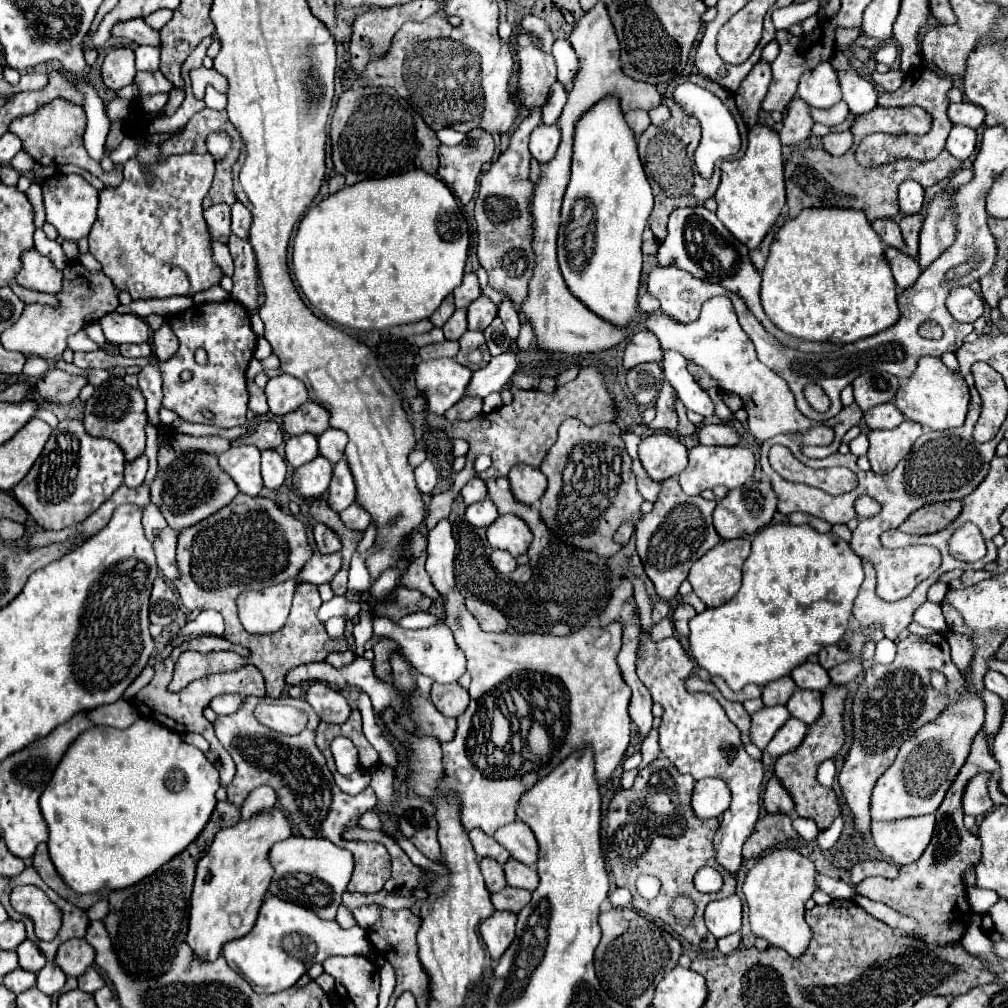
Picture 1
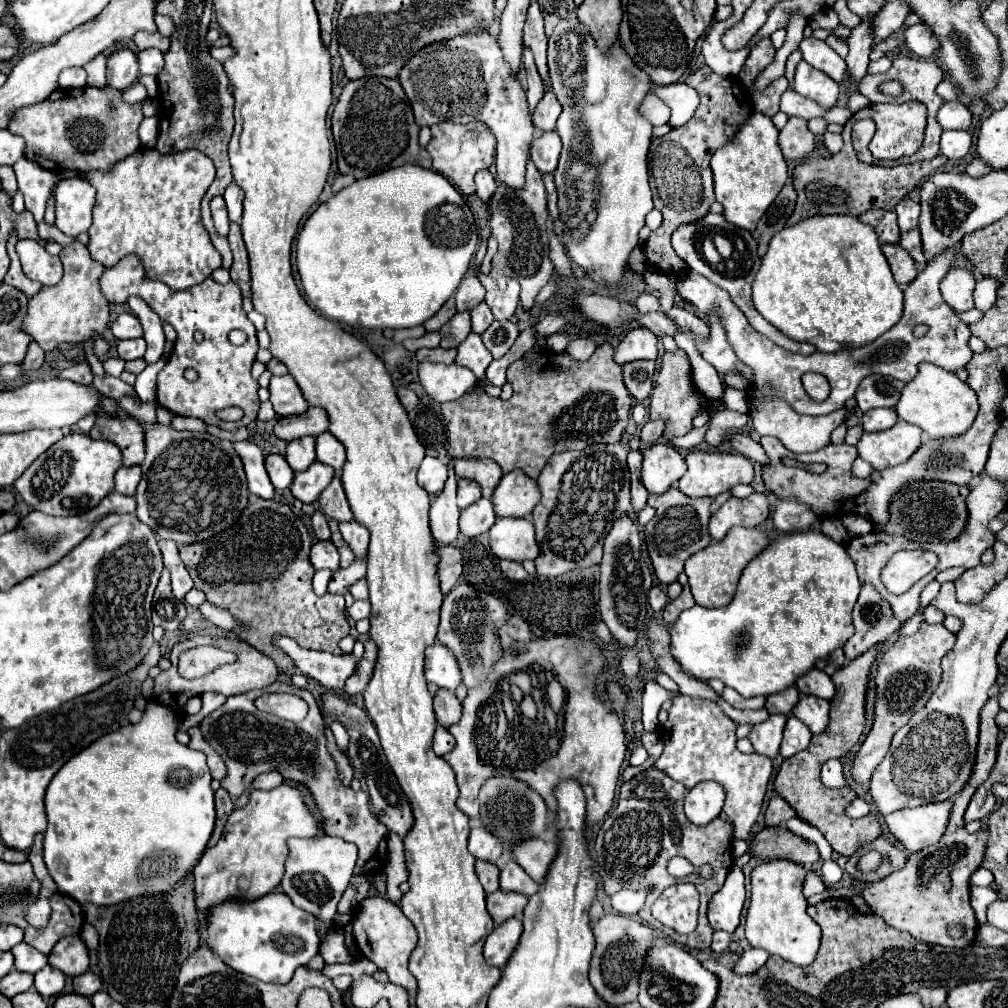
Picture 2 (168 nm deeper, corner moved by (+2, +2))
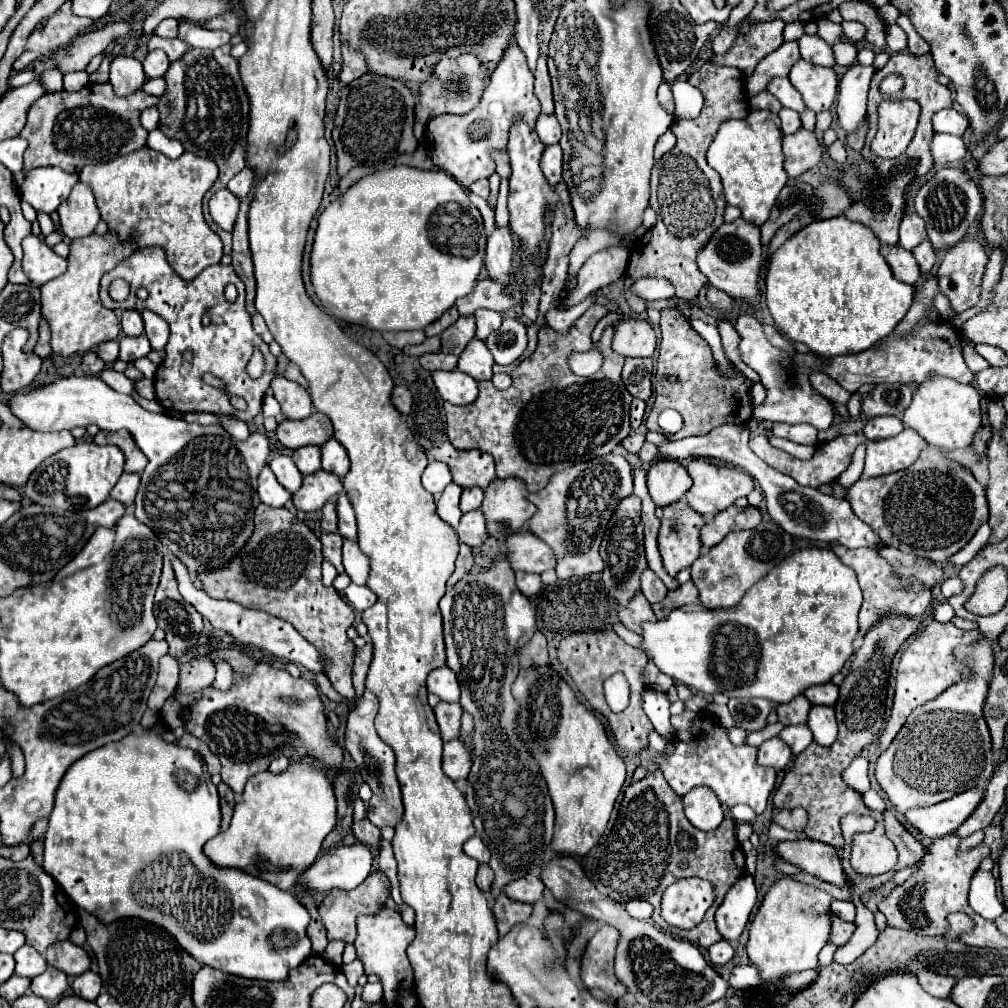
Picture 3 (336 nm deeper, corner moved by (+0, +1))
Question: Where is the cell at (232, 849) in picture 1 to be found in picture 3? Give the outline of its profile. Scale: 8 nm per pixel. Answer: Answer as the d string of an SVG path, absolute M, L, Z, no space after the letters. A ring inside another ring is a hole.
M291 763L289 769L281 775L263 771L247 781L243 801L235 805L229 829L215 835L203 847L203 853L219 869L241 869L285 891L287 887L295 885L295 877L299 877L299 873L317 859L323 839L335 827L335 813L337 807L333 787L323 769L317 769L307 763Z

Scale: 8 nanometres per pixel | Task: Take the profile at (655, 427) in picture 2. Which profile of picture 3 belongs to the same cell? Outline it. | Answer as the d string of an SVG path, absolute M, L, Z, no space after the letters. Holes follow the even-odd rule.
M645 441L645 443L643 443L643 447L641 447L641 451L639 451L639 457L641 457L641 461L643 461L643 463L647 463L647 465L649 465L649 463L653 463L653 461L657 459L657 453L659 453L659 451L657 451L657 447L655 447L653 443Z

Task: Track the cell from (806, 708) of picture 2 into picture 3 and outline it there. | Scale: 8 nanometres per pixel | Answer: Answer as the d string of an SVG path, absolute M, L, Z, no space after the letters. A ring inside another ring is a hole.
M813 705L809 711L809 721L807 721L813 741L819 745L831 745L837 739L837 721L835 721L835 711L833 707L825 705Z

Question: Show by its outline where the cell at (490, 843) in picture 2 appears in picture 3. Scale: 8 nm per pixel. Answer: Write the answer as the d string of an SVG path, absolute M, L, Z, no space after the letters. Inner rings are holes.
M475 835L475 837L471 837L467 843L465 843L465 853L469 855L469 857L473 857L473 859L477 859L479 863L489 863L489 859L491 859L491 853L489 853L489 849L483 845L483 841Z

